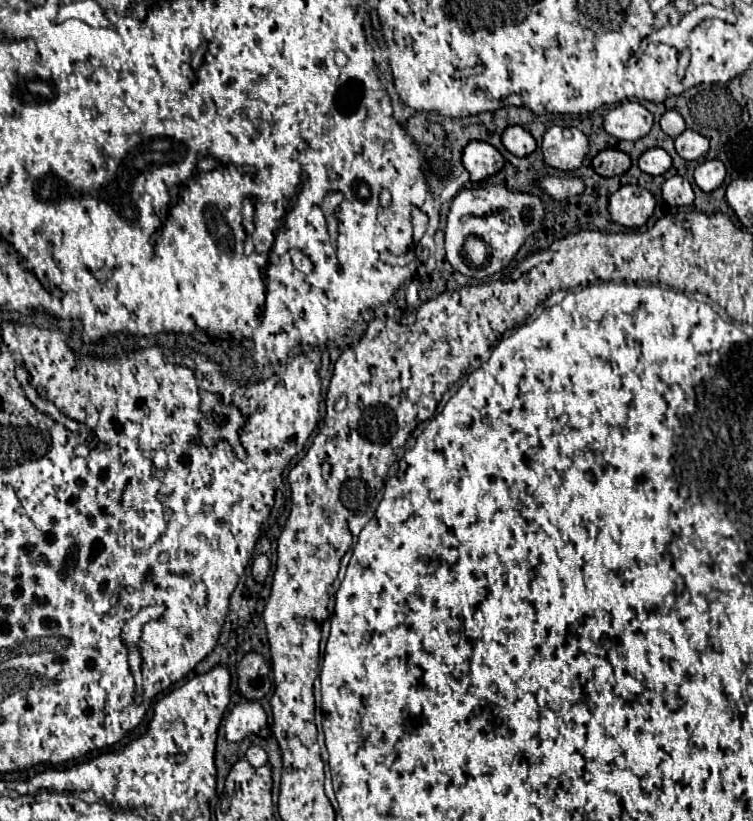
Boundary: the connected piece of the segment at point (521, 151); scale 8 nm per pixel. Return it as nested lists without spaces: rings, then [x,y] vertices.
[[[513,125],[513,127],[507,127],[503,131],[503,145],[517,157],[525,157],[529,153],[535,151],[535,139],[533,135],[521,127],[521,125]]]

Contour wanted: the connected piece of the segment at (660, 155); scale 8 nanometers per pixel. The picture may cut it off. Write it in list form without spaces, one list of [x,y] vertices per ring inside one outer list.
[[[661,147],[647,149],[639,159],[639,169],[649,175],[663,175],[669,167],[671,167],[671,155]]]

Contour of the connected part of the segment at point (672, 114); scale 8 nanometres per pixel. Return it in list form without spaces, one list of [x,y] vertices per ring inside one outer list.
[[[667,111],[661,117],[661,129],[669,135],[669,137],[679,137],[685,131],[685,121],[681,117],[679,111]]]

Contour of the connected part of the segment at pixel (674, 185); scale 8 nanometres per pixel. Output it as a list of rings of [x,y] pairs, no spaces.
[[[673,175],[671,179],[665,181],[663,199],[665,199],[669,205],[683,207],[683,205],[693,205],[695,193],[693,193],[693,187],[691,187],[691,183],[689,183],[687,179],[683,179],[681,175]]]

